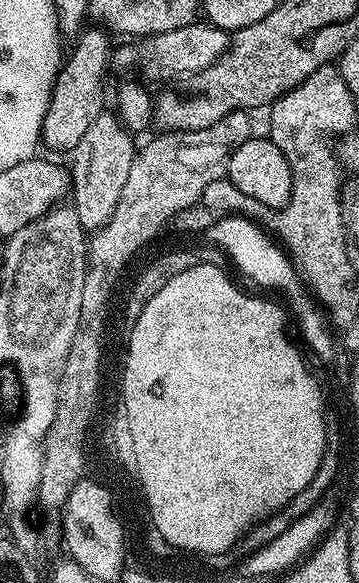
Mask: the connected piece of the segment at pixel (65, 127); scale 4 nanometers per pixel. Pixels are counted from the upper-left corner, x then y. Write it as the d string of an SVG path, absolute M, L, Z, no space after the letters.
M101 27L83 28L77 38L74 50L69 50L68 56L63 60L54 81L54 90L50 93L48 111L42 120L41 144L58 153L69 154L80 143L84 131L92 127L95 119L107 108L106 93L102 90L102 80L106 77L106 65L112 61L111 34Z

